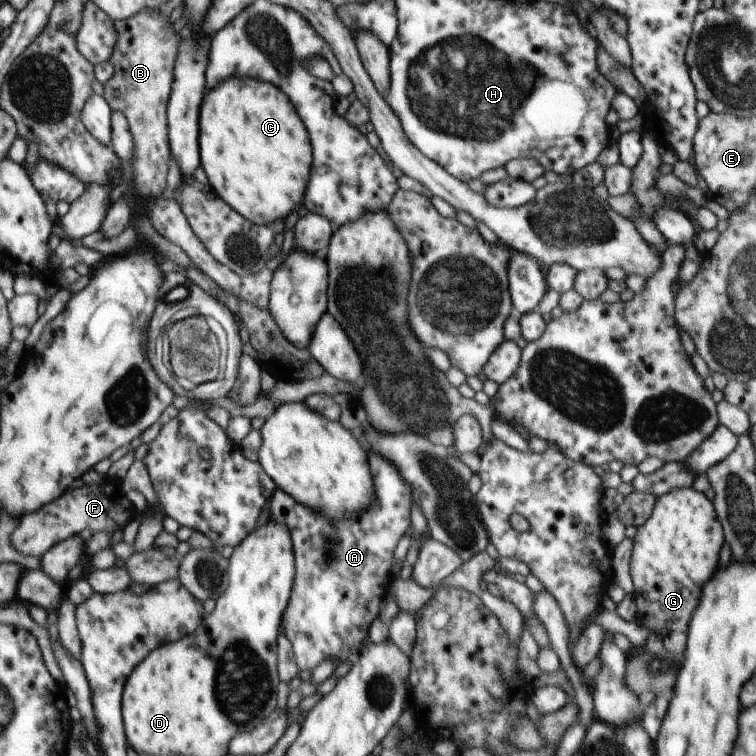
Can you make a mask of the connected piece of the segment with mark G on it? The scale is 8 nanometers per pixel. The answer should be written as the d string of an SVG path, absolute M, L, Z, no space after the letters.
M692 487L670 490L668 494L658 497L650 518L637 529L629 564L634 585L632 594L637 606L636 621L662 638L674 632L688 634L688 624L696 606L700 604L702 586L719 569L720 552L725 543L722 524L718 520L713 502L703 492Z

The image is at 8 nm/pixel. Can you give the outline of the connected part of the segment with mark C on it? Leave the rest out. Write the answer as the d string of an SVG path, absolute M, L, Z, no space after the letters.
M228 78L216 88L208 90L200 106L200 158L212 190L238 214L252 224L262 226L288 218L288 212L304 204L308 172L313 150L308 142L306 126L302 126L290 99L276 86L250 78Z

